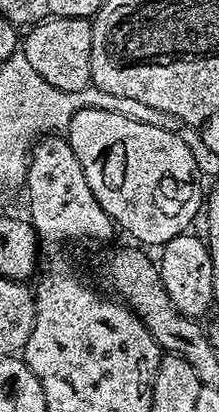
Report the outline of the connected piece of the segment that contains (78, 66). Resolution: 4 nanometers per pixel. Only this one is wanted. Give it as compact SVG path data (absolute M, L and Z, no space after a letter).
M55 16L52 20L43 20L33 25L30 32L25 33L20 44L20 51L28 63L36 69L36 74L48 82L48 86L56 86L56 90L65 92L79 92L91 87L92 81L92 30L89 19L77 16L64 18Z

